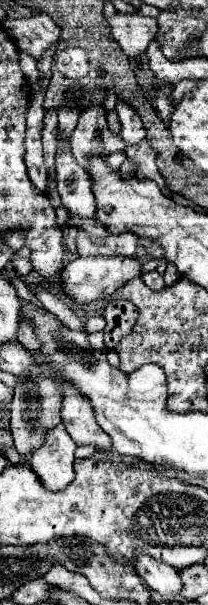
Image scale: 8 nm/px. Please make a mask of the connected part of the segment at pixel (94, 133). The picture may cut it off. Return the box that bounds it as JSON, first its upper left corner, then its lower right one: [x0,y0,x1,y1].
[70,107,126,169]

